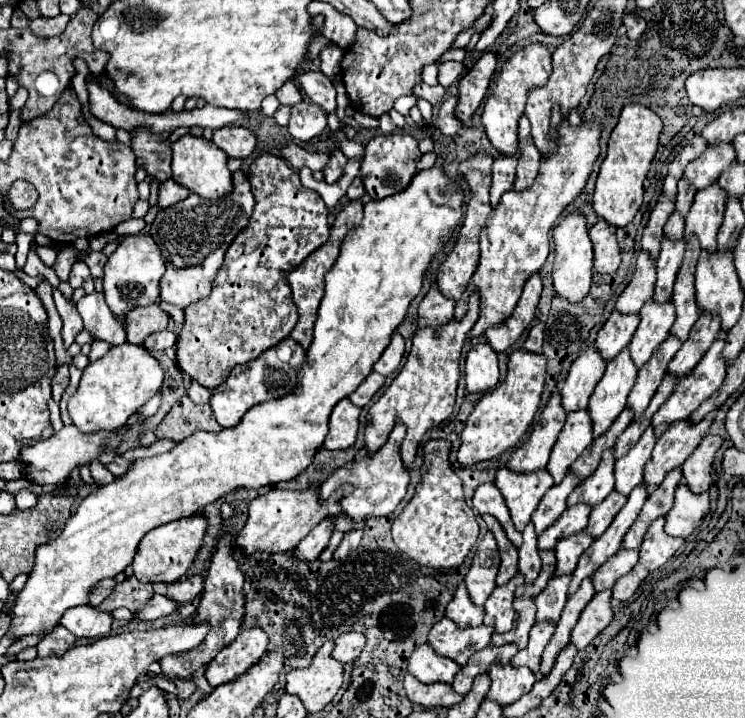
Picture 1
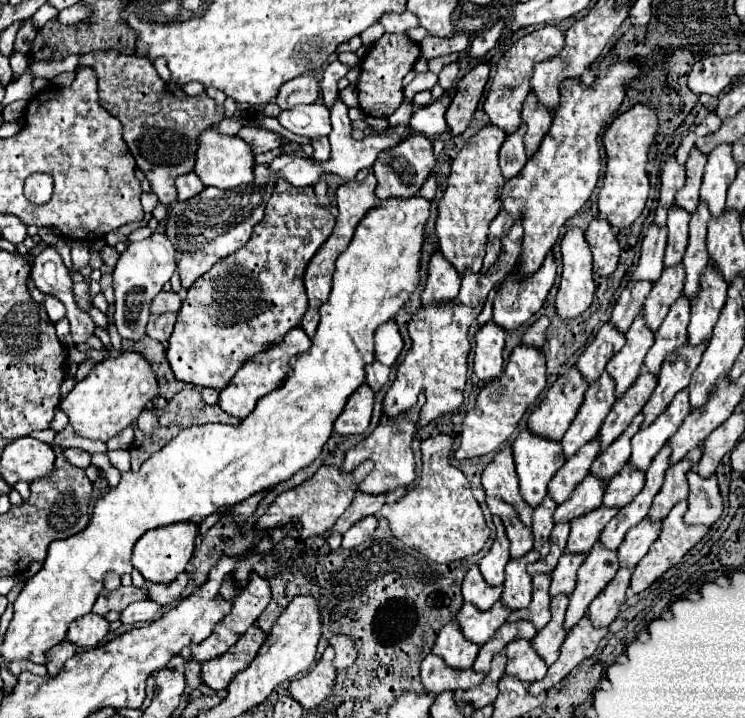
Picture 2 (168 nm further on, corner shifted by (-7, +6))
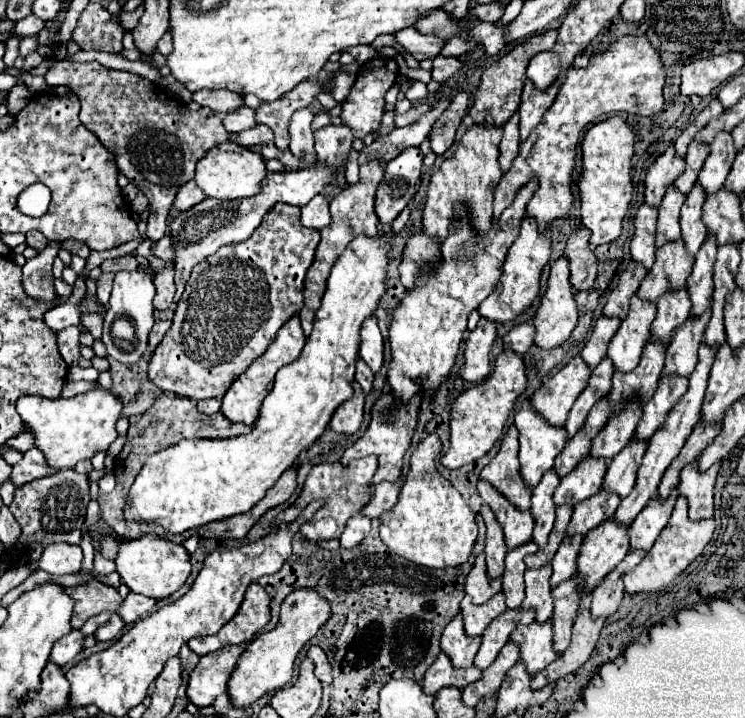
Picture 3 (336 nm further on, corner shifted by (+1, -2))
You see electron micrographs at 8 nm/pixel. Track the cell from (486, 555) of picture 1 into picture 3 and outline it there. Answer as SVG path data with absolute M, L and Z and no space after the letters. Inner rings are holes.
M482 505L482 517L484 517L484 523L486 523L486 565L488 565L488 575L490 577L500 577L502 571L504 571L504 557L506 557L506 541L504 541L504 533L502 533L502 527L500 523L494 519L494 513Z

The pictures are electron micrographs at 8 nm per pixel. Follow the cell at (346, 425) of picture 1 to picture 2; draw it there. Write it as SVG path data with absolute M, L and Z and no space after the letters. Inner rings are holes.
M360 385L348 399L342 415L334 423L334 431L340 435L360 435L366 431L372 415L374 391L370 387Z

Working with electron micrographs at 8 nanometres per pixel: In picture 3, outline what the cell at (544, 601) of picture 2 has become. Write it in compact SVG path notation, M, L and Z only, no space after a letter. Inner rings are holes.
M546 563L538 569L526 569L524 581L526 581L526 599L522 601L524 609L536 609L536 621L544 623L550 619L554 601L552 601L552 587L550 587L550 575L552 565Z

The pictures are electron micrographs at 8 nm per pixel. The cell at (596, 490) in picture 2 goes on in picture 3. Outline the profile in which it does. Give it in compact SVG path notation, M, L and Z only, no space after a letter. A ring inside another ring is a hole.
M588 455L582 465L578 463L574 471L570 471L560 479L560 485L556 487L556 493L554 493L554 503L576 505L592 497L602 487L604 475L606 475L606 461L594 459L592 455Z

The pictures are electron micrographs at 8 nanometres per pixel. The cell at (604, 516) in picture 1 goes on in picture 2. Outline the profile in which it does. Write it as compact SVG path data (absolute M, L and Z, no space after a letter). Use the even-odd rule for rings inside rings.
M630 465L624 467L624 471L618 473L618 477L610 479L604 489L604 507L616 507L622 509L642 491L644 487L644 473L634 471Z

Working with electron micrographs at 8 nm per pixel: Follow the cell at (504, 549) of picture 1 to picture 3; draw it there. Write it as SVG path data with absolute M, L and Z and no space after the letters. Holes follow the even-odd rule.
M484 479L478 481L478 491L482 501L490 505L498 523L502 525L508 549L528 543L530 531L534 529L534 517L530 511L518 511L518 507L514 507L508 499L502 499L502 495L498 495L498 491L494 491L494 487L490 487L490 483Z

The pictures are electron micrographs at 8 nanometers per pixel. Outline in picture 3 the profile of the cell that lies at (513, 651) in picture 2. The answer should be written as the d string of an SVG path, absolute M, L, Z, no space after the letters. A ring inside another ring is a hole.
M550 619L546 623L532 621L530 625L518 625L512 631L510 639L520 645L522 649L520 661L526 663L526 669L530 675L536 675L546 665L550 665L554 657L558 657L554 651L554 643L552 643L554 631L550 627Z

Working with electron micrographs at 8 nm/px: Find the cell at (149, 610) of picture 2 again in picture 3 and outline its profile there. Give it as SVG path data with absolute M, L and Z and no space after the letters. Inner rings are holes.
M112 615L108 623L104 623L102 627L96 629L94 637L96 641L110 641L110 639L116 639L116 635L124 629L124 621L118 617L118 615Z

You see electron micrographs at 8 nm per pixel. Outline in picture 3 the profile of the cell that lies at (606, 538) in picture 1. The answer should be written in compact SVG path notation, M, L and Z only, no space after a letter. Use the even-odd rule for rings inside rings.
M706 341L700 343L700 359L698 359L698 365L696 369L692 371L690 375L690 385L688 385L688 391L686 395L682 395L682 399L678 401L678 407L674 407L674 411L670 411L670 415L666 417L666 423L662 423L662 427L658 429L658 435L654 435L654 439L650 439L650 445L646 449L646 455L642 459L642 465L638 469L638 479L636 479L636 485L632 489L632 493L622 499L618 511L616 511L616 519L630 525L634 521L634 517L646 507L646 503L650 501L650 497L654 495L654 491L658 489L658 483L666 471L666 467L674 461L674 457L680 453L680 449L684 447L688 435L692 433L694 425L698 423L698 411L702 409L702 399L704 399L704 391L706 391L706 383L708 383L708 373L710 373L710 367L716 359L716 353L712 347L706 347Z

